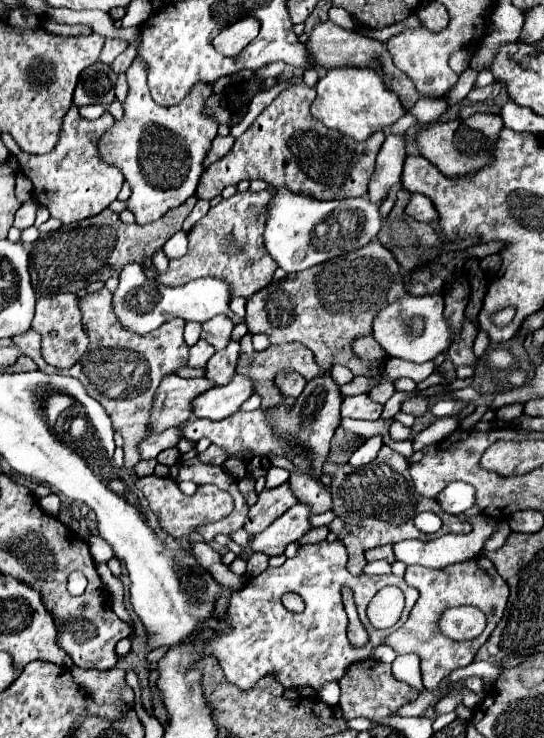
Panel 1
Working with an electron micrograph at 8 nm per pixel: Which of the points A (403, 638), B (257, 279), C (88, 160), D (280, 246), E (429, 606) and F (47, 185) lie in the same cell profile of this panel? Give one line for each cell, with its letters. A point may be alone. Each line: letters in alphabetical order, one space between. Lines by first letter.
A E
B
C F
D

